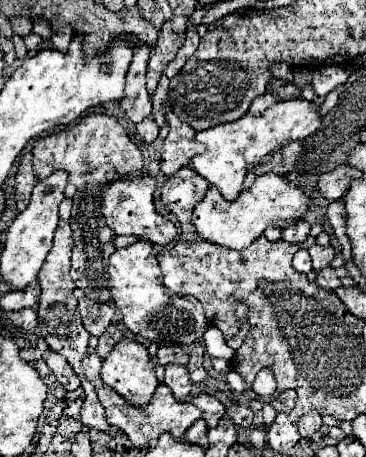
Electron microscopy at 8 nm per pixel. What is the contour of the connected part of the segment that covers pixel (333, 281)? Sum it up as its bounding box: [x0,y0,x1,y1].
[316,267,342,289]

